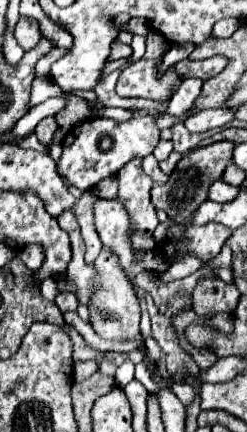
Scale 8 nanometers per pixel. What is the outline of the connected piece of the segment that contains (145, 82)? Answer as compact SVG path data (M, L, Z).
M149 30L147 34L147 50L143 54L143 58L135 64L129 64L119 80L117 80L117 94L123 98L149 98L149 100L157 100L161 104L169 102L171 94L179 88L181 78L175 74L173 68L169 68L161 78L157 78L159 66L161 66L161 58L167 52L167 42L165 38L155 32Z

